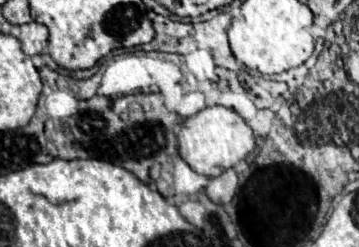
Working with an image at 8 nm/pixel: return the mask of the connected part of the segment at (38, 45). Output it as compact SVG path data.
M40 22L24 24L24 26L20 26L18 40L22 42L22 50L28 56L42 54L46 50L46 46L48 46L48 28L44 24L40 24Z

